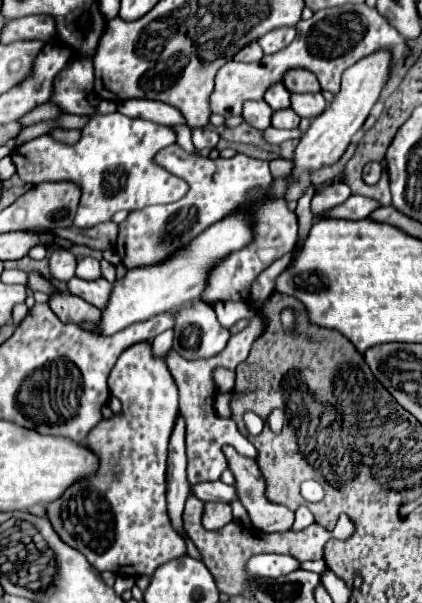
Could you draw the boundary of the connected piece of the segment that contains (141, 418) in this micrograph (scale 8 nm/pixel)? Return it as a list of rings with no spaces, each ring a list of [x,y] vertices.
[[[141,341],[127,347],[121,353],[121,361],[115,363],[115,369],[109,377],[109,391],[123,403],[123,413],[115,415],[109,421],[101,421],[87,437],[87,445],[101,459],[101,469],[95,477],[75,483],[59,501],[47,505],[49,521],[57,529],[59,537],[81,551],[87,561],[97,571],[119,573],[121,567],[143,563],[143,575],[153,575],[161,563],[167,563],[175,557],[181,557],[185,541],[175,533],[171,519],[167,515],[165,501],[165,467],[167,467],[167,443],[177,417],[177,383],[171,377],[171,371],[165,363],[165,355],[155,355],[151,343]]]

